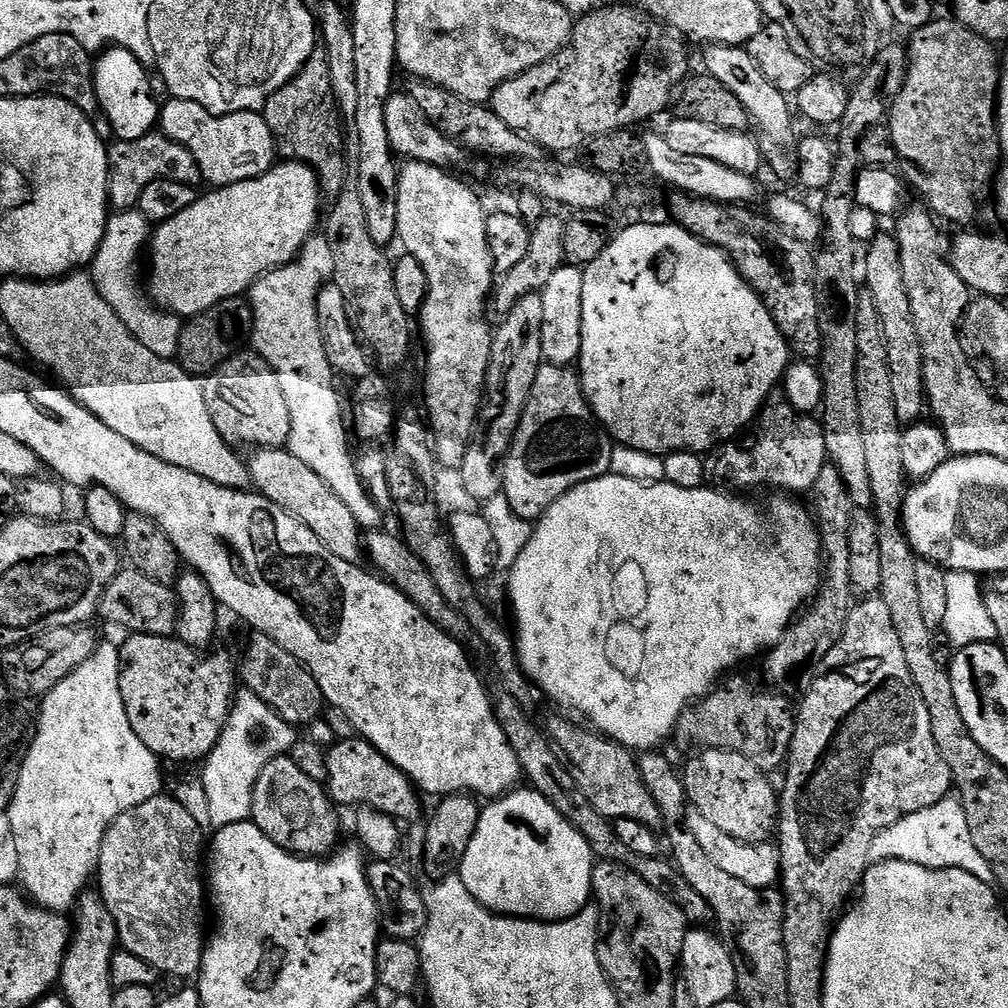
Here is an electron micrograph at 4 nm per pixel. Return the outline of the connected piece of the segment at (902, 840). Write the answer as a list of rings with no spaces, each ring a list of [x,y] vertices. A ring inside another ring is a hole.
[[[956,798],[939,800],[934,806],[918,810],[918,814],[910,814],[879,832],[874,842],[870,842],[870,861],[878,860],[914,862],[927,868],[961,868],[982,882],[996,884],[992,865],[978,854],[978,846],[974,846],[974,838],[970,838],[970,826],[966,826],[964,807]]]

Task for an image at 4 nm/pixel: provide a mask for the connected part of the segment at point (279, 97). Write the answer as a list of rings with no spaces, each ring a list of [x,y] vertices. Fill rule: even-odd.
[[[325,51],[313,52],[300,68],[300,73],[265,102],[262,115],[274,134],[276,151],[285,161],[311,168],[325,197],[335,198],[342,194],[348,176],[345,126],[336,106]]]

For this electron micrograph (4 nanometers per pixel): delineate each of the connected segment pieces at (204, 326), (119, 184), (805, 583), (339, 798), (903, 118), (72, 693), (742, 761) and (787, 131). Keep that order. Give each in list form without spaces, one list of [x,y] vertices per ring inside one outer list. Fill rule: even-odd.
[[[243,299],[223,300],[200,316],[191,317],[180,330],[181,365],[197,378],[203,378],[226,363],[249,343],[252,334],[252,305]]]
[[[153,130],[147,136],[137,140],[116,140],[108,150],[108,202],[117,212],[126,212],[135,209],[142,198],[142,190],[150,186],[150,182],[169,180],[170,182],[182,182],[186,186],[196,188],[201,183],[200,167],[194,162],[194,154],[186,150],[177,140]]]
[[[613,474],[582,482],[562,494],[562,498],[558,498],[558,502],[549,506],[544,515],[535,521],[530,542],[522,554],[518,554],[518,562],[514,562],[506,576],[508,596],[512,599],[512,616],[516,619],[516,655],[520,658],[520,667],[524,669],[525,676],[554,703],[581,712],[595,731],[609,740],[617,740],[623,748],[631,748],[640,754],[659,749],[675,733],[676,723],[685,708],[703,700],[717,687],[721,677],[733,671],[731,668],[735,664],[759,652],[767,653],[784,637],[784,631],[794,623],[822,580],[826,553],[813,513],[796,501],[799,499],[788,494],[769,495],[772,497],[768,500],[768,508],[752,500],[743,500],[740,496],[743,495],[729,494],[711,486],[686,490],[667,482],[640,483]]]
[[[353,738],[351,740],[336,740],[333,745],[333,748],[329,747],[326,752],[329,768],[326,791],[331,796],[333,805],[358,804],[357,806],[367,806],[369,809],[384,812],[397,822],[412,820],[419,814],[419,798],[421,799],[421,797],[419,796],[416,785],[409,780],[405,772],[395,768],[370,741],[363,738]]]
[[[933,19],[932,23],[925,28],[915,29],[912,40],[912,52],[910,48],[910,65],[908,67],[908,77],[904,79],[900,90],[900,95],[895,97],[896,113],[889,115],[886,120],[888,133],[892,135],[892,145],[896,147],[897,157],[901,161],[909,160],[916,168],[924,171],[924,176],[916,180],[916,188],[920,191],[920,196],[925,200],[927,211],[941,221],[949,220],[952,224],[964,224],[960,226],[972,226],[980,216],[980,211],[984,208],[984,203],[989,203],[994,192],[994,181],[997,179],[1002,157],[1000,155],[1000,133],[996,131],[996,109],[998,107],[998,93],[1000,91],[1000,69],[1002,61],[996,57],[996,52],[991,43],[982,39],[978,34],[974,34],[969,28],[963,28],[955,19],[940,20]]]
[[[101,643],[74,674],[70,674],[54,690],[43,697],[40,704],[40,723],[36,737],[18,774],[12,804],[7,815],[14,826],[18,846],[19,883],[23,891],[41,908],[68,914],[73,911],[80,895],[89,887],[88,879],[97,875],[100,851],[106,830],[126,810],[150,802],[161,795],[160,764],[158,757],[134,734],[120,689],[120,649]]]
[[[706,748],[695,753],[697,756],[690,755],[687,757],[686,763],[682,768],[682,779],[684,781],[684,792],[688,796],[688,802],[691,807],[702,810],[706,814],[706,818],[710,818],[710,822],[714,822],[714,826],[719,826],[725,834],[730,834],[730,838],[738,838],[742,842],[750,842],[751,844],[762,844],[769,839],[768,836],[777,831],[778,828],[778,792],[777,789],[772,789],[772,784],[767,775],[761,772],[759,768],[754,766],[754,762],[750,762],[750,758],[746,758],[737,752],[725,752],[722,748]]]
[[[713,44],[703,50],[705,51],[703,71],[718,82],[722,82],[728,93],[738,98],[747,119],[756,123],[754,139],[760,146],[760,154],[766,161],[766,168],[780,180],[795,181],[798,176],[796,163],[798,135],[796,136],[796,128],[792,125],[793,109],[790,107],[789,97],[774,86],[770,86],[770,82],[766,82],[766,77],[762,75],[762,70],[758,70],[754,58],[750,58],[747,47]]]

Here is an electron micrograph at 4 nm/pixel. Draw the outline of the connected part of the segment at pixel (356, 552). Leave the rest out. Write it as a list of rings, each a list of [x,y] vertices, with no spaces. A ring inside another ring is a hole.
[[[287,447],[257,449],[251,456],[248,460],[251,485],[259,495],[274,502],[274,506],[286,510],[286,514],[302,522],[302,526],[314,530],[314,534],[318,534],[318,542],[322,542],[330,554],[351,564],[361,559],[362,529],[354,514],[350,514],[346,502],[342,502],[342,498],[338,498],[338,494],[334,494],[334,490],[330,490],[330,486],[326,486],[326,482],[322,482],[314,470],[310,470],[310,466],[306,466],[306,462],[294,458]]]

